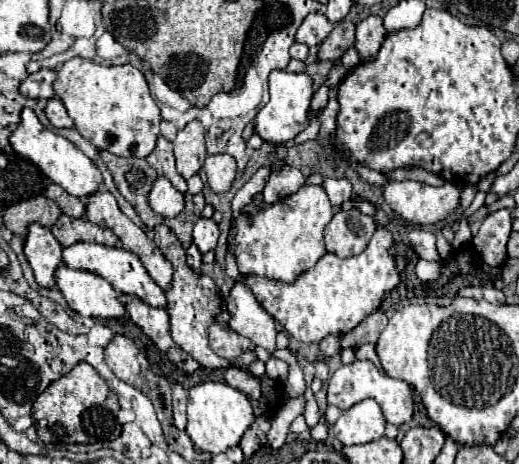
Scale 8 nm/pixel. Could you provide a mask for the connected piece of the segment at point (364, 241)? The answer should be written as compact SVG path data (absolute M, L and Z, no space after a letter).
M340 210L324 228L326 250L338 258L356 256L368 246L374 230L374 218L364 216L358 210Z

